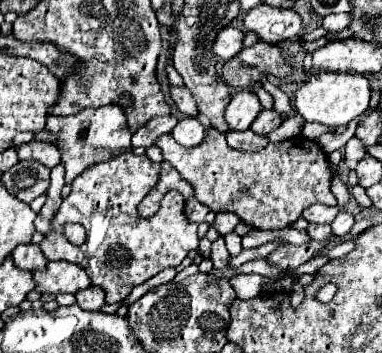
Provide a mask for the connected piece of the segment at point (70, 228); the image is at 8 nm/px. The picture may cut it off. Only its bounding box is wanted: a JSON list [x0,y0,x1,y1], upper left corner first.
[63,223,85,245]

